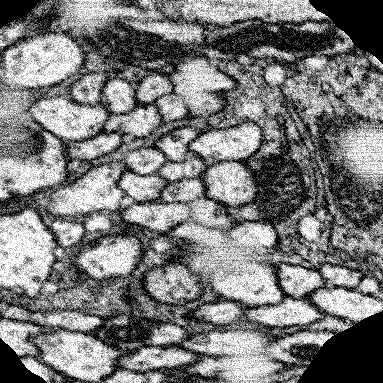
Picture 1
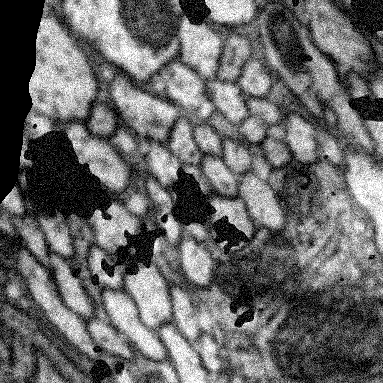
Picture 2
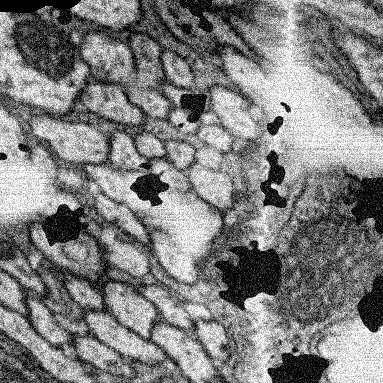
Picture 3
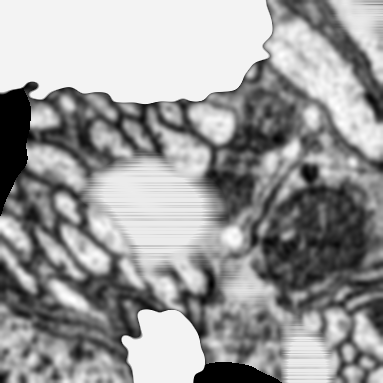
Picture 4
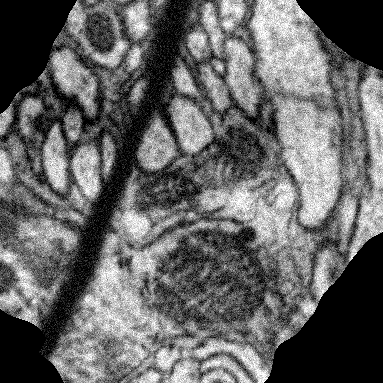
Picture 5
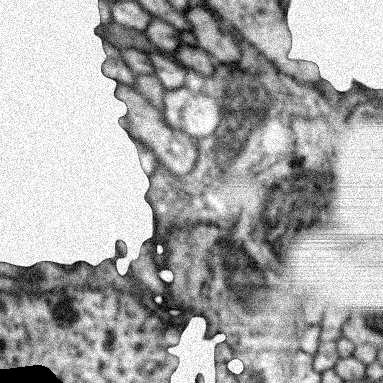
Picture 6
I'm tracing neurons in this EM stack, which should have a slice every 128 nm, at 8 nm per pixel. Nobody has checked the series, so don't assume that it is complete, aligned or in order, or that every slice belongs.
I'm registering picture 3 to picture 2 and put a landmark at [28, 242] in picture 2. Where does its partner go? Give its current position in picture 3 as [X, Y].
[22, 309]

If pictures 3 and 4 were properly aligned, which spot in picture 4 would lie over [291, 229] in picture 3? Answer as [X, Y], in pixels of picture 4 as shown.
[292, 208]

